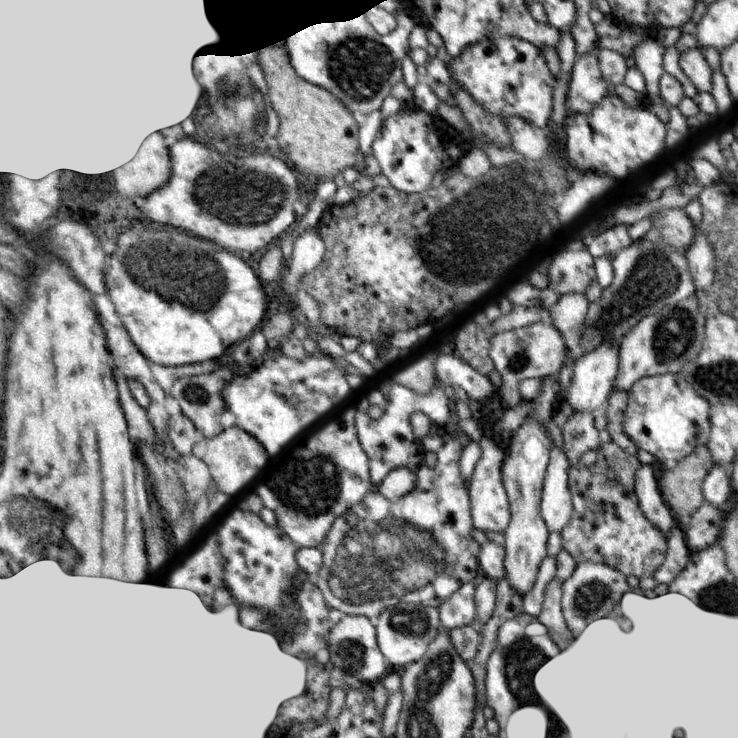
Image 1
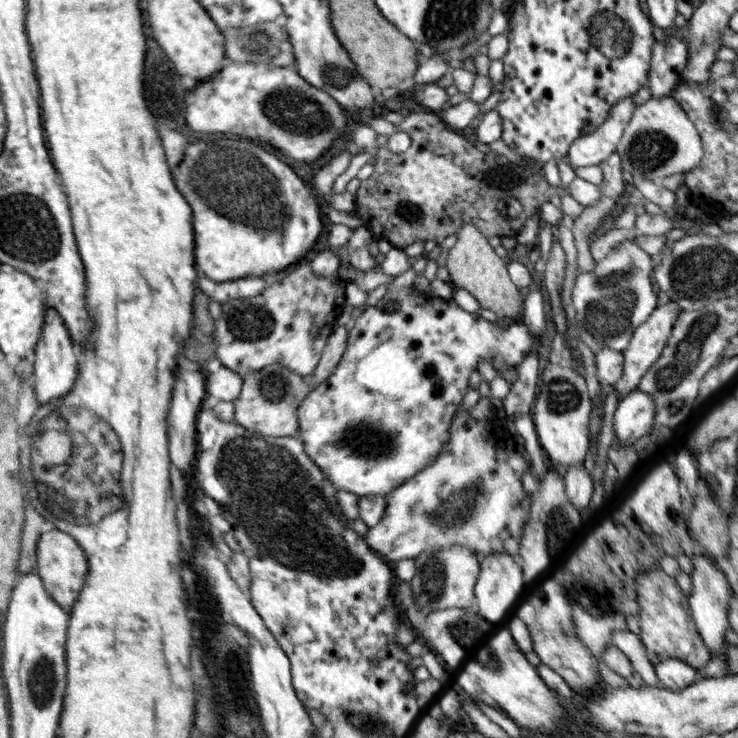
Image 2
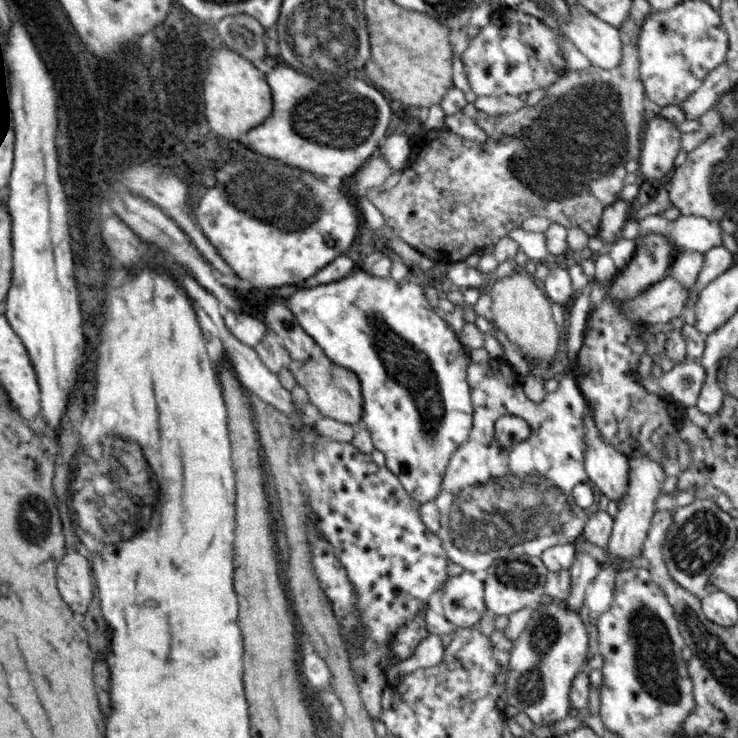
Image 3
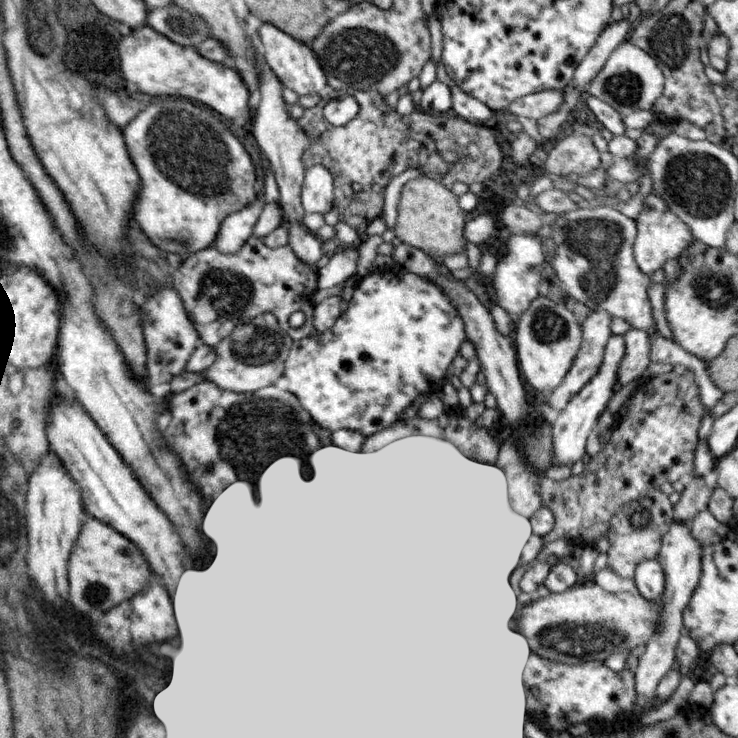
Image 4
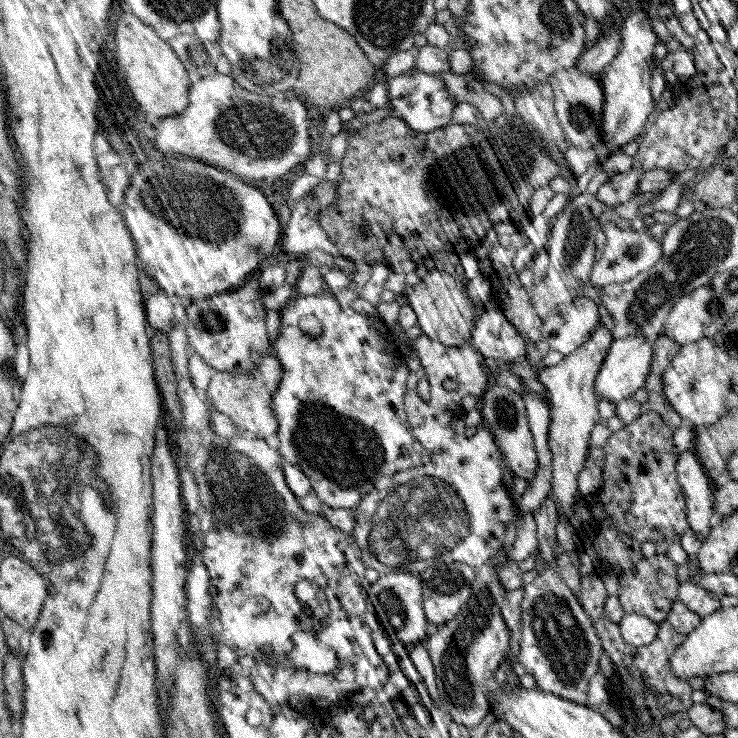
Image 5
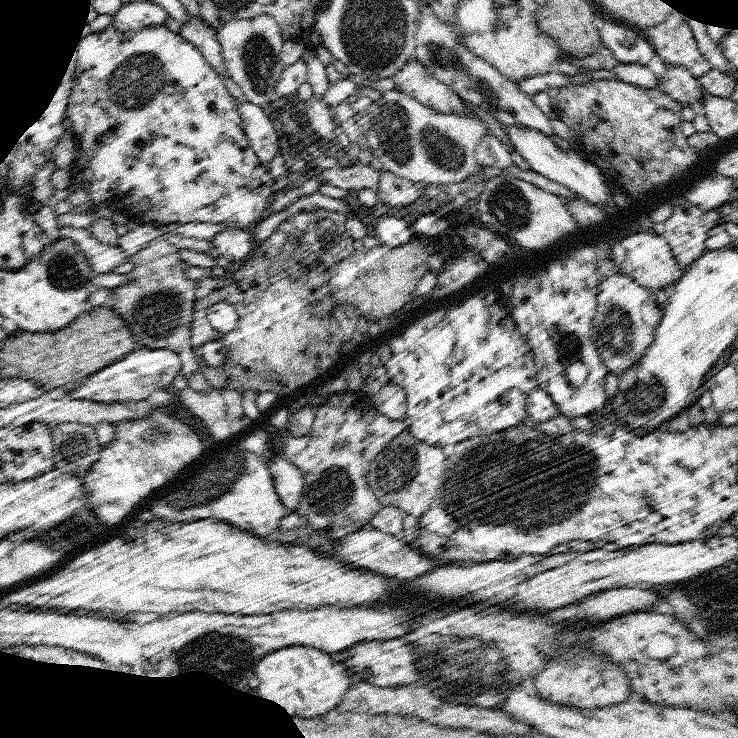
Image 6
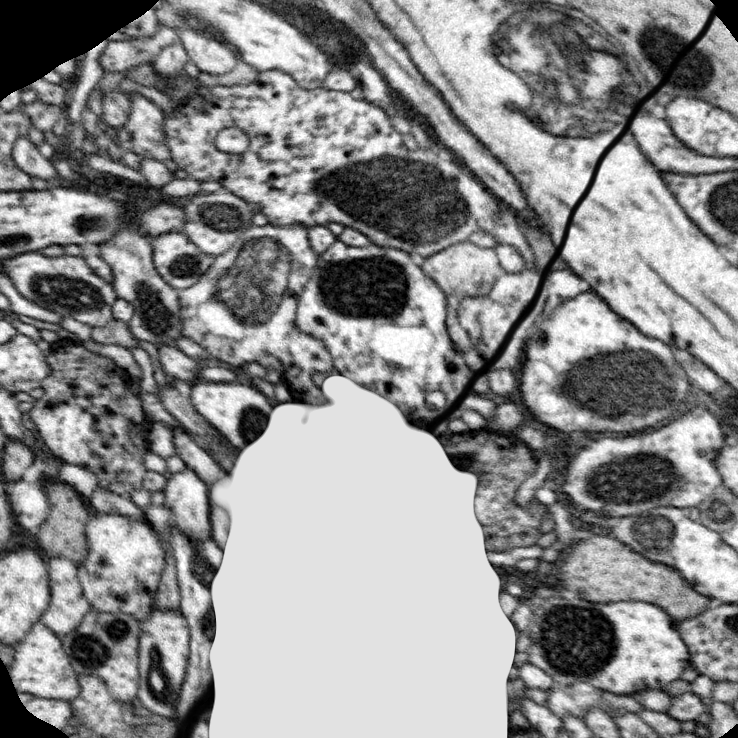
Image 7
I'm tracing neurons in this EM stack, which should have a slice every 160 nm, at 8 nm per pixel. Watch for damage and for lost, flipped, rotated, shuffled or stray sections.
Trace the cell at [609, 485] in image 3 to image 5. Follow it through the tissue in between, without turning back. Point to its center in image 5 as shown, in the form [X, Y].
[505, 413]

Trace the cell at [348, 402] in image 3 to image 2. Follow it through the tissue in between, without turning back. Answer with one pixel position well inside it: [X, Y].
[269, 402]

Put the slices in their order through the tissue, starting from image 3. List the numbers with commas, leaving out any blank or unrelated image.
3, 1, 5, 7, 2, 6, 4

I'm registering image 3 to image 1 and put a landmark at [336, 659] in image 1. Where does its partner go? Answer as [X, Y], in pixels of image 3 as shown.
[440, 608]

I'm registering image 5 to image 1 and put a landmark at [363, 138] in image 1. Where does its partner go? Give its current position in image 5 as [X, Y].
[396, 77]

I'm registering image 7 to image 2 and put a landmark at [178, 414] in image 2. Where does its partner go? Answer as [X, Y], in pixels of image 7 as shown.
[525, 187]

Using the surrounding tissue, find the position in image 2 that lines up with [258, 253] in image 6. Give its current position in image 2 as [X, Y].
[474, 154]

